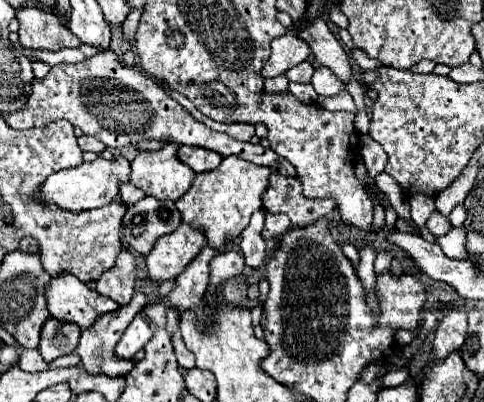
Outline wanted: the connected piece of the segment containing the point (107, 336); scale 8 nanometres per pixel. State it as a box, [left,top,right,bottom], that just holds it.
[77,289,147,377]

